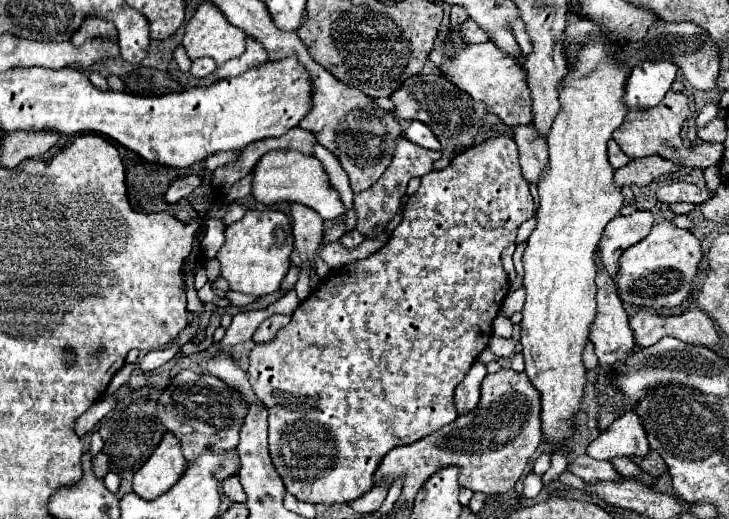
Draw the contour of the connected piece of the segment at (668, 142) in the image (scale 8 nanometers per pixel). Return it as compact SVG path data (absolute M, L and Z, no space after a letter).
M668 92L662 100L662 104L658 104L658 108L650 108L650 112L628 112L622 126L612 134L612 138L616 140L616 144L622 148L622 152L630 158L630 160L638 160L638 158L646 158L646 156L660 156L666 160L672 160L674 164L684 166L684 160L680 156L680 152L684 150L682 138L680 138L680 130L684 120L690 114L690 104L686 94L682 92Z

